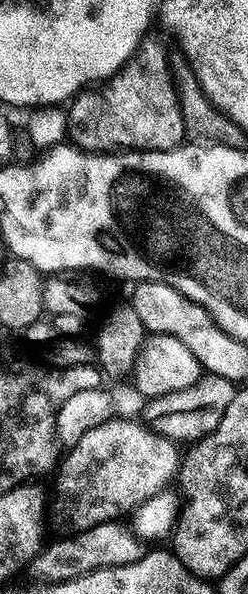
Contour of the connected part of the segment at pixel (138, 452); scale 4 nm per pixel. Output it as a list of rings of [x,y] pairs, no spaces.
[[[117,415],[99,423],[99,427],[91,427],[91,431],[87,431],[83,439],[79,439],[79,443],[75,443],[75,447],[68,449],[60,458],[56,470],[57,494],[51,497],[51,513],[57,516],[58,523],[65,528],[62,530],[80,531],[124,518],[124,513],[132,514],[144,501],[166,492],[174,484],[183,456],[182,450],[177,450],[180,449],[178,442],[137,421],[124,421]]]

